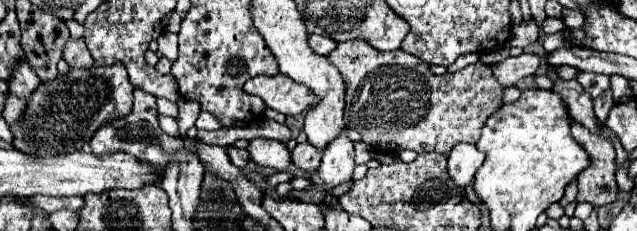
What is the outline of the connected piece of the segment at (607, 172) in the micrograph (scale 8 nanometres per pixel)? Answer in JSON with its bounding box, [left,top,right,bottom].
[571,123,617,207]

